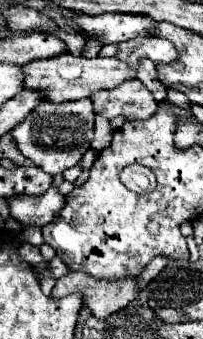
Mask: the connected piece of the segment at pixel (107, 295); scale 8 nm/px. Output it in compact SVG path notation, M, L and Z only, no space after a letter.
M71 270L69 274L61 276L51 292L53 298L63 298L67 294L81 292L85 304L91 312L99 318L107 318L109 314L125 308L139 296L139 278L137 276L123 276L117 280L95 278L83 270Z

